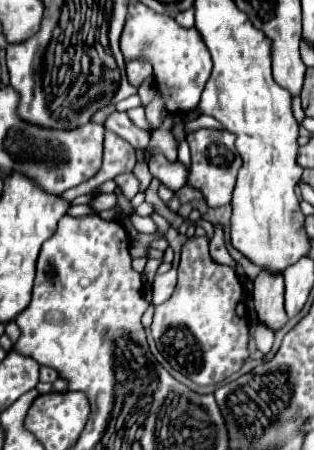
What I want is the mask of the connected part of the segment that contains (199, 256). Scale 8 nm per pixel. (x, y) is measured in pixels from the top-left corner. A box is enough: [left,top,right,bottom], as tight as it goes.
[151,237,249,385]

